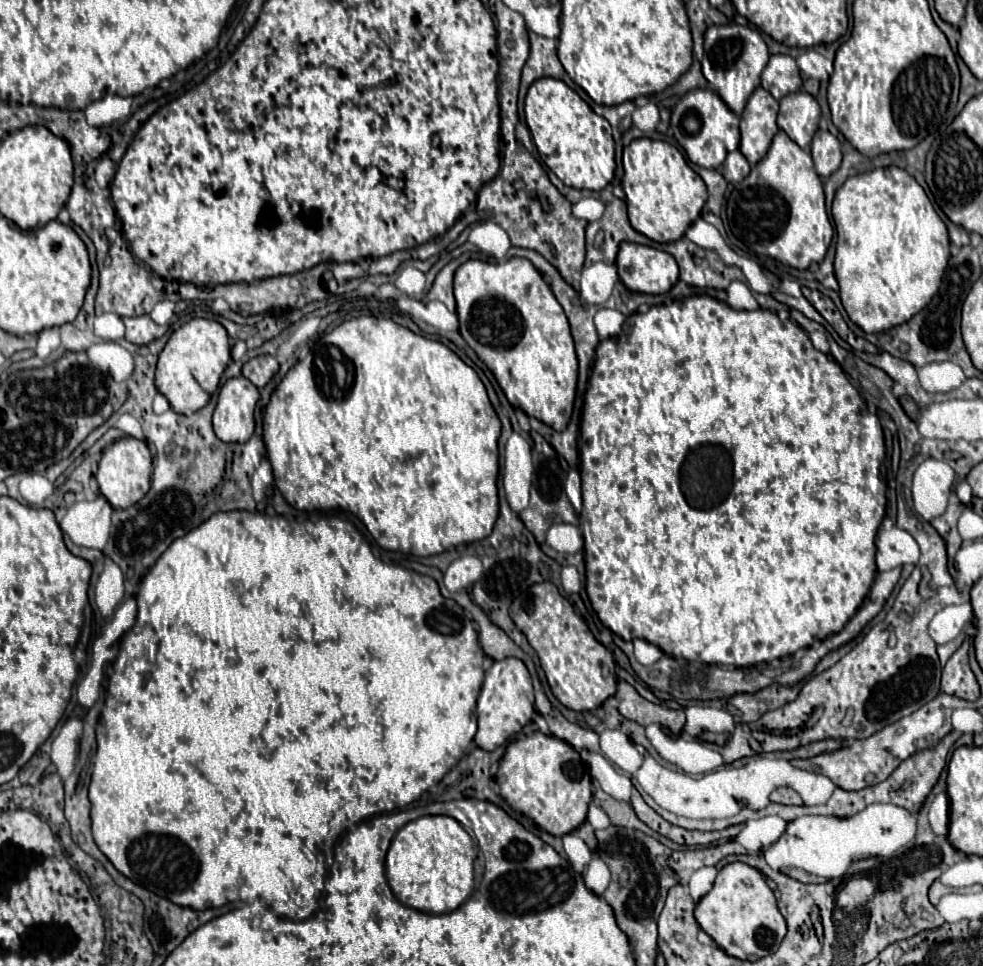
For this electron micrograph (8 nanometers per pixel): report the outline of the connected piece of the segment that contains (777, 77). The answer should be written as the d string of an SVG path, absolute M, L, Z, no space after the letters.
M771 55L763 75L761 87L769 91L777 101L787 93L799 91L803 87L799 67L791 55Z

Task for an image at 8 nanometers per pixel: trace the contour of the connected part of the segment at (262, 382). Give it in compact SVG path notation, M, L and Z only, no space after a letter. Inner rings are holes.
M261 355L243 365L243 377L249 379L255 387L263 389L279 371L279 363L271 355Z

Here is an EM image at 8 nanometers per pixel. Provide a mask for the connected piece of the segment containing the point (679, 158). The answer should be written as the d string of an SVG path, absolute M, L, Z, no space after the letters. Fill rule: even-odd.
M643 137L635 139L624 149L622 163L624 176L621 185L631 227L657 243L681 239L707 203L707 189L703 181L699 181L699 175L687 165L683 153L665 141Z

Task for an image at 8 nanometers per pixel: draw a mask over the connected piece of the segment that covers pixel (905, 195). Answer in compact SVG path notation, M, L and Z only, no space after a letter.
M875 169L865 175L849 177L839 187L831 215L837 229L835 277L839 281L841 303L849 319L865 333L879 333L915 317L937 293L949 261L947 227L935 213L923 187L903 169Z

